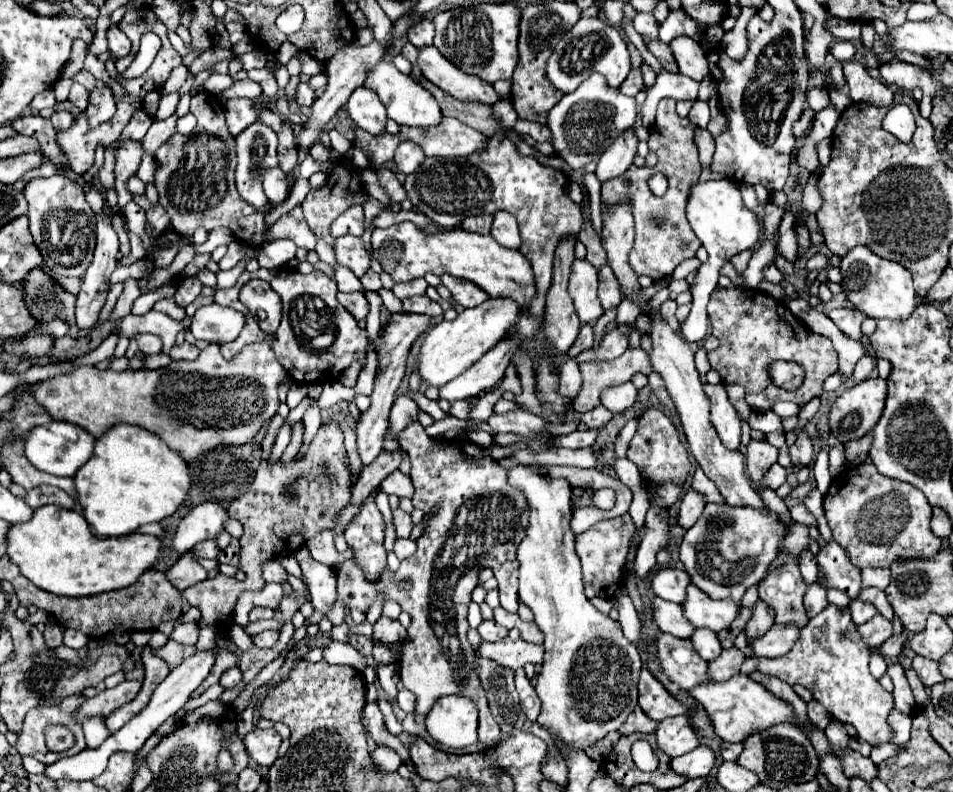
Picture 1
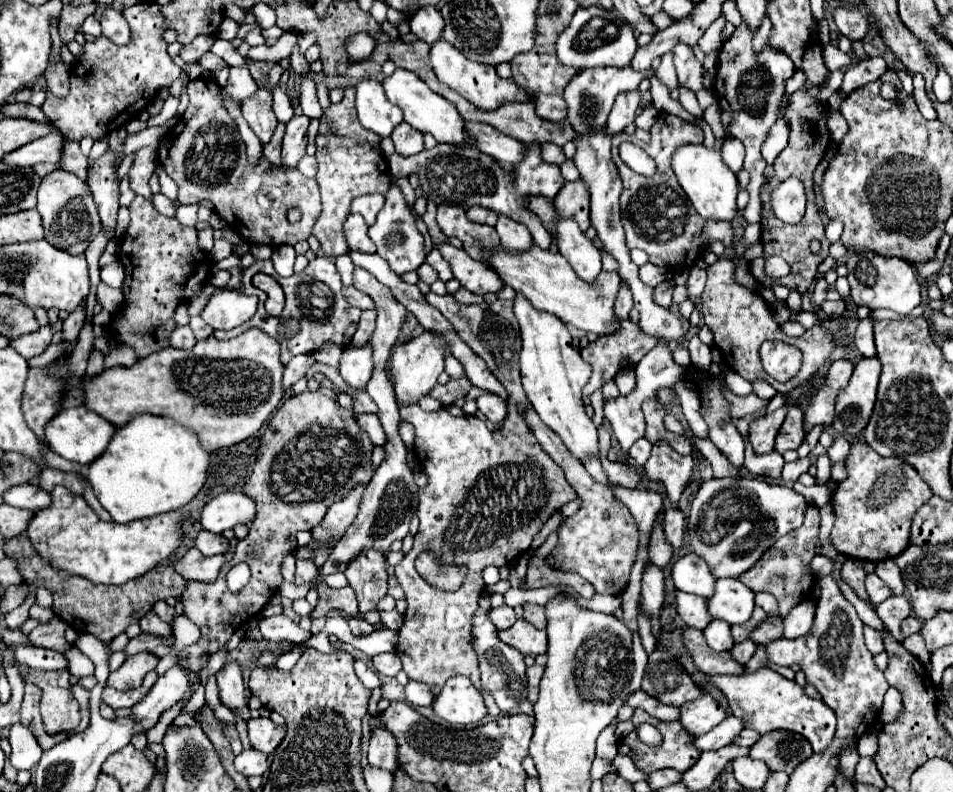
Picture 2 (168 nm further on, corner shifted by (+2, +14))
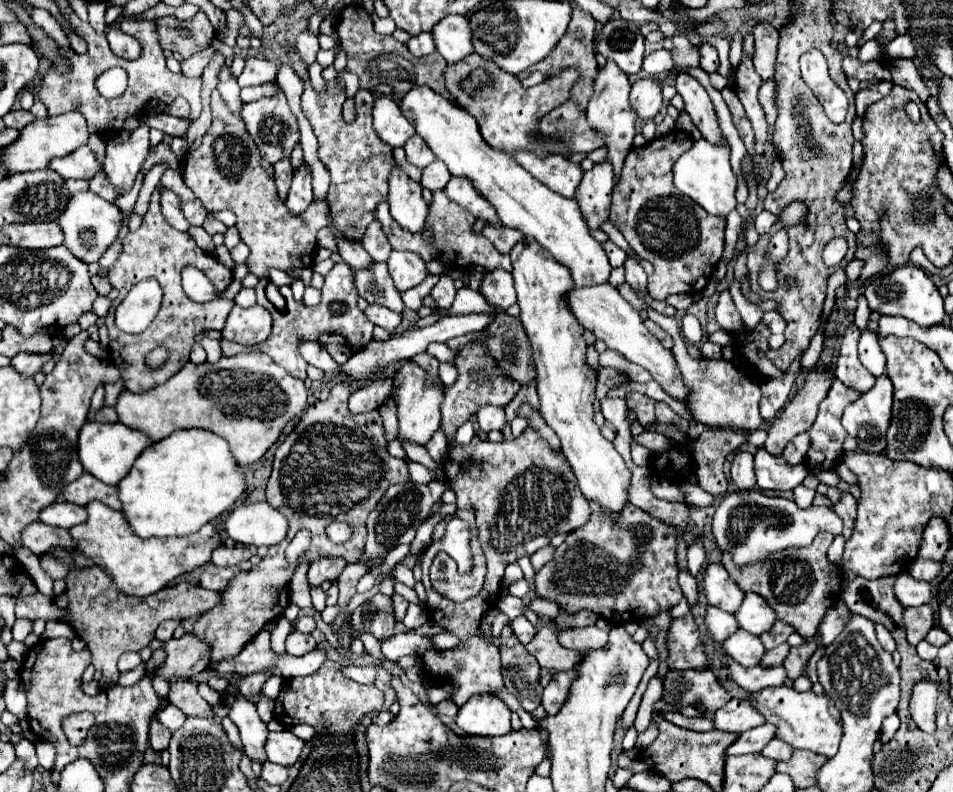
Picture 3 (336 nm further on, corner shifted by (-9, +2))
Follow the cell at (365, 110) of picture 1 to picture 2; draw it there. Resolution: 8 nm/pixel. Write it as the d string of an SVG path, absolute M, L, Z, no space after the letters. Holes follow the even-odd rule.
M363 79L355 85L355 93L361 125L379 137L389 137L395 125L403 121L403 113L387 101L381 83L377 79Z

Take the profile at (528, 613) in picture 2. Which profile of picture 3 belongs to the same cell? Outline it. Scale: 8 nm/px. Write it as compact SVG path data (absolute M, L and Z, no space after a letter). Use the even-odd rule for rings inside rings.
M588 625L582 629L564 629L560 631L560 643L576 651L602 649L608 643L608 631L602 631L594 625Z

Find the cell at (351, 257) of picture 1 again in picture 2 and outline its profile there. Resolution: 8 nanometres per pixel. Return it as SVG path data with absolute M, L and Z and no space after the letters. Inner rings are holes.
M349 215L343 229L345 229L349 249L361 251L361 253L375 253L375 245L367 235L367 225L361 215Z

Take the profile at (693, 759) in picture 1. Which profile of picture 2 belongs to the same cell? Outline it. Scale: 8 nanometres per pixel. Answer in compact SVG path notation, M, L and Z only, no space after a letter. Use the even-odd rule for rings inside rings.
M727 717L725 721L721 721L717 727L713 727L709 733L695 737L693 745L699 751L717 751L725 745L729 745L733 741L733 737L737 737L737 733L743 729L741 721L737 721L737 717Z

